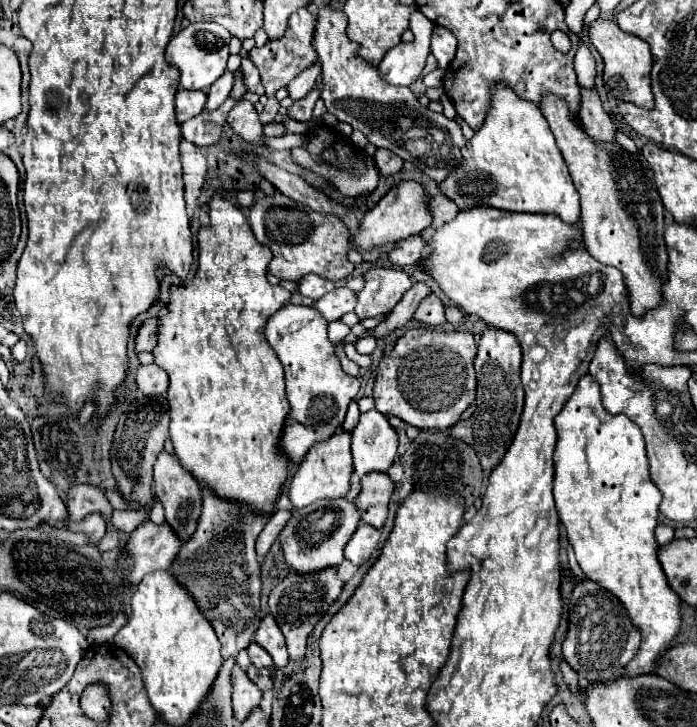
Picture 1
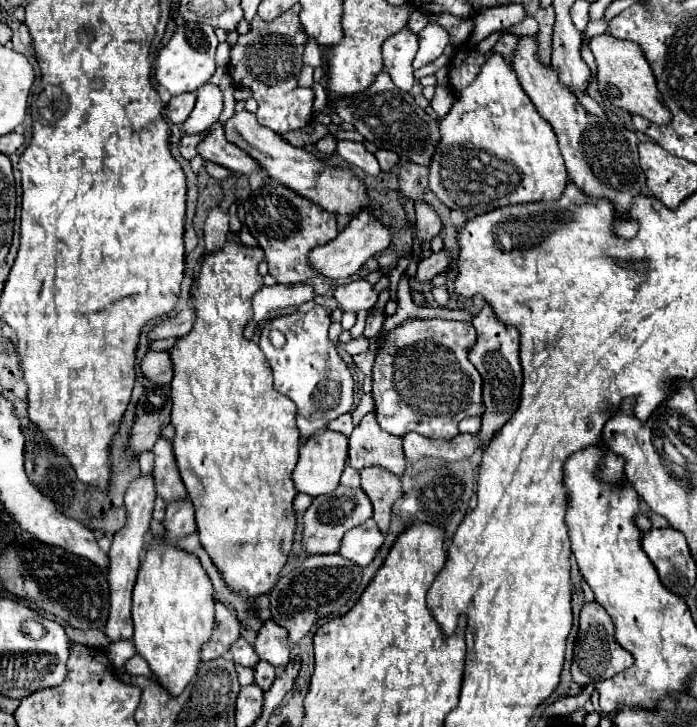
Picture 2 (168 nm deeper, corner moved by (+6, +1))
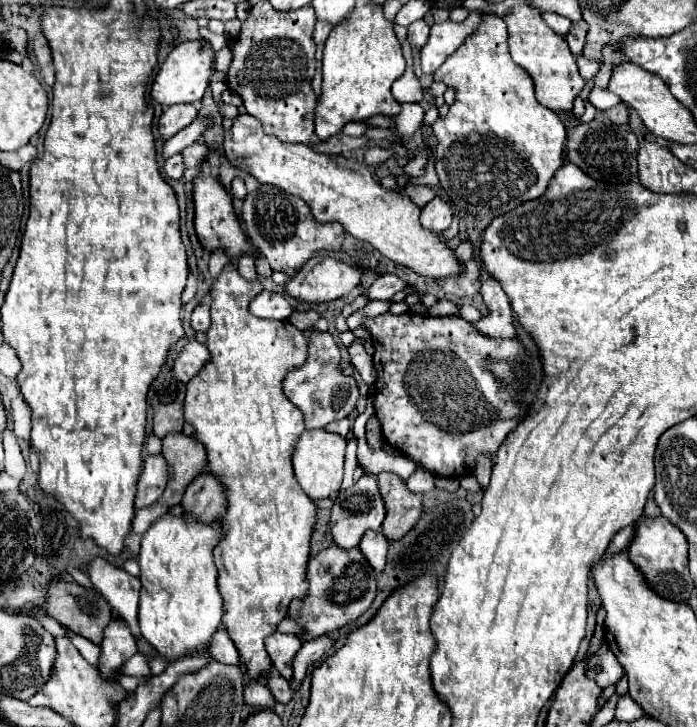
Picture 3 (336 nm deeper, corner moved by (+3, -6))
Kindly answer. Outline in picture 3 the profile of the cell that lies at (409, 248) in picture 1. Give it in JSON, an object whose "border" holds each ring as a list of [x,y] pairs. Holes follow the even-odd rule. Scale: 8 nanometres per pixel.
{"border":[[[434,197],[432,201],[428,201],[422,209],[420,209],[420,223],[424,229],[428,231],[444,231],[448,229],[452,221],[452,211],[448,207],[446,201],[442,201],[440,197]]]}

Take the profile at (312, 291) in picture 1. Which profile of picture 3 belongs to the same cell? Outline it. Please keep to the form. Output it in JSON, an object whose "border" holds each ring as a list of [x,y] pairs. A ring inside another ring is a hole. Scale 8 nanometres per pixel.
{"border":[[[262,291],[260,295],[252,299],[250,313],[262,319],[282,319],[284,321],[294,313],[294,309],[286,295],[276,293],[276,291]]]}

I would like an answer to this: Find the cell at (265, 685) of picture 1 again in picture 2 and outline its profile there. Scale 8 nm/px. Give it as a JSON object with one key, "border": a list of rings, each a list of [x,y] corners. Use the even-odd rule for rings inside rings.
{"border":[[[261,660],[261,662],[255,666],[255,682],[257,682],[257,686],[261,686],[265,692],[271,688],[275,676],[277,676],[277,672],[275,672],[275,668],[273,668],[271,664],[267,664],[267,662]]]}

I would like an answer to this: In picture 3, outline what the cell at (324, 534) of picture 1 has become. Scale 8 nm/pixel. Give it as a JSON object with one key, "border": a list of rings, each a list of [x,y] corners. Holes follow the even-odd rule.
{"border":[[[362,475],[352,487],[342,489],[338,493],[338,497],[334,499],[332,513],[330,513],[330,523],[328,523],[334,545],[338,545],[340,549],[354,549],[354,547],[358,547],[364,531],[368,531],[368,529],[378,531],[380,529],[380,525],[384,521],[384,515],[386,515],[386,509],[384,509],[382,497],[378,493],[376,479],[372,475]]]}

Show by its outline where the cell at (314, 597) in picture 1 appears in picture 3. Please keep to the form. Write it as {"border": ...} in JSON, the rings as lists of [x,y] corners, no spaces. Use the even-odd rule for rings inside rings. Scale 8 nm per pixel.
{"border":[[[330,545],[318,557],[310,559],[306,581],[308,581],[308,595],[304,599],[294,599],[288,607],[290,613],[288,619],[296,621],[304,629],[304,633],[300,635],[302,643],[326,635],[330,631],[336,631],[346,623],[354,621],[360,613],[364,613],[370,607],[370,603],[376,597],[374,571],[358,549],[342,551],[340,547]]]}

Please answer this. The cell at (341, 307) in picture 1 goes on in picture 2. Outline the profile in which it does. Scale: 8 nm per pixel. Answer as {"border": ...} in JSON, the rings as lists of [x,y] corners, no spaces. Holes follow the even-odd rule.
{"border":[[[353,280],[345,286],[339,286],[335,290],[335,298],[345,312],[347,310],[359,312],[359,310],[371,310],[377,304],[379,294],[367,280]]]}

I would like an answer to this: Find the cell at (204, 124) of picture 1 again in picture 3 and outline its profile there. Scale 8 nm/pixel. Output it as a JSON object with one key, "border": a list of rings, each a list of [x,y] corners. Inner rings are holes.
{"border":[[[178,153],[178,155],[174,155],[174,157],[170,157],[170,159],[166,159],[166,163],[164,163],[164,171],[166,171],[166,175],[170,177],[170,179],[180,179],[182,177],[182,173],[184,173],[184,161],[182,161],[182,155]]]}

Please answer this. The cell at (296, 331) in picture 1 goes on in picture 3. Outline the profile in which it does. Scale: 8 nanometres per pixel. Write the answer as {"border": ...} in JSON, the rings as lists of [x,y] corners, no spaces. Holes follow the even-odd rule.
{"border":[[[312,331],[304,365],[286,373],[282,379],[282,389],[284,395],[302,411],[308,429],[324,429],[328,423],[348,417],[358,401],[356,381],[340,371],[340,347],[328,331]]]}

